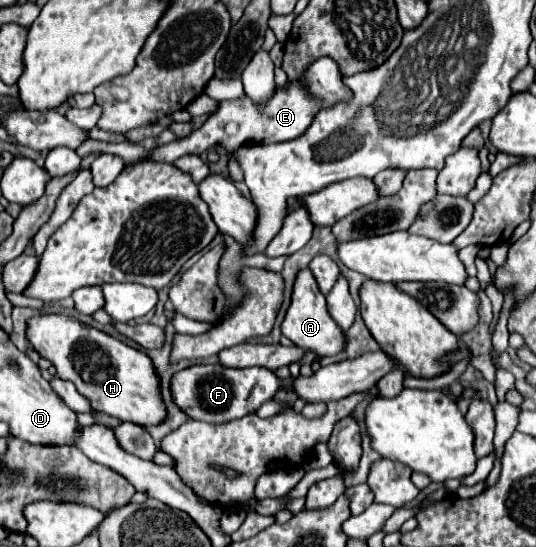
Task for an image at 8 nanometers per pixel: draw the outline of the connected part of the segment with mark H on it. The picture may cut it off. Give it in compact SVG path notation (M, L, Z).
M42 315L28 321L28 341L40 357L48 359L56 367L58 377L76 385L78 393L84 395L98 413L136 423L140 427L162 425L166 421L168 413L162 401L160 375L144 351L64 315Z

